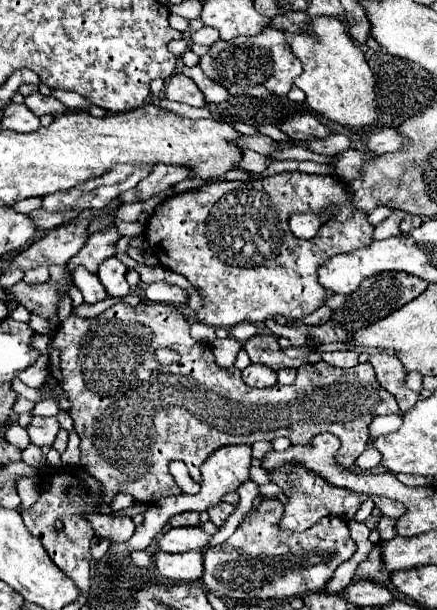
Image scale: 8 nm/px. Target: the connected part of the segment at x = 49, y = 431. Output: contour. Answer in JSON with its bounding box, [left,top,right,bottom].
[28,417,60,447]

